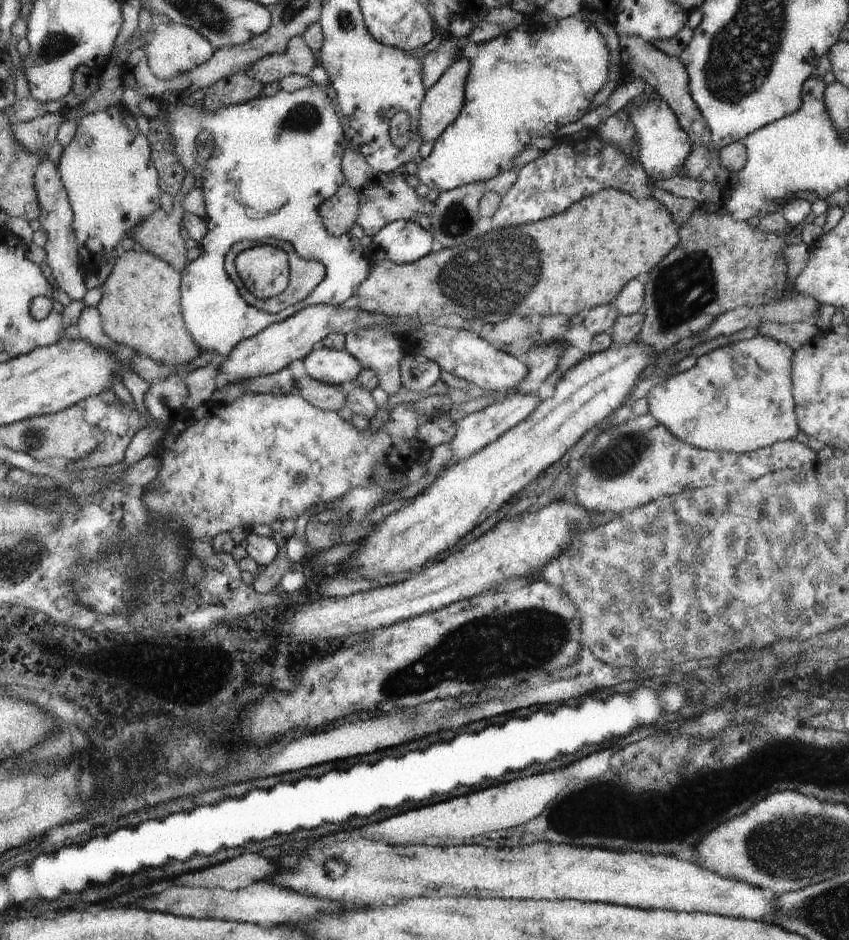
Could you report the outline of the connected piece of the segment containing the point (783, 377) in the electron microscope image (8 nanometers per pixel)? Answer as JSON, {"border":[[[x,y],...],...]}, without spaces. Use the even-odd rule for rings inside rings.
{"border":[[[760,334],[753,339],[743,339],[736,343],[730,343],[725,347],[717,348],[698,358],[697,363],[692,368],[670,376],[663,384],[659,384],[656,388],[651,388],[645,396],[651,410],[650,413],[676,438],[679,438],[681,441],[684,441],[686,444],[692,445],[693,447],[704,448],[704,450],[720,450],[720,452],[732,452],[738,455],[742,452],[754,452],[754,450],[772,446],[778,441],[794,441],[801,430],[797,423],[792,394],[791,356],[793,355],[793,352],[794,351],[788,345],[776,342],[768,337],[763,337]]]}

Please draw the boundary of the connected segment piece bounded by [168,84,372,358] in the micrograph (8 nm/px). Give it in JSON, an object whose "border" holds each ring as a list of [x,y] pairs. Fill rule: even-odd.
{"border":[[[312,84],[305,89],[294,92],[280,91],[271,97],[261,94],[258,98],[248,102],[222,107],[218,111],[203,110],[198,105],[191,107],[180,105],[171,112],[168,128],[170,128],[178,164],[181,164],[186,172],[193,172],[197,179],[203,180],[201,191],[205,200],[208,219],[205,221],[206,234],[198,243],[202,246],[202,252],[197,259],[186,263],[186,266],[183,266],[180,270],[183,321],[186,330],[198,345],[201,353],[212,351],[214,355],[220,354],[226,358],[242,340],[255,337],[271,324],[286,320],[304,307],[310,305],[340,307],[345,300],[355,294],[355,290],[368,278],[372,266],[365,253],[367,249],[360,245],[359,239],[352,236],[342,235],[337,237],[331,235],[325,229],[325,224],[319,215],[321,204],[334,196],[340,185],[345,182],[342,170],[342,155],[350,146],[346,143],[341,122],[337,120],[334,104],[322,87]],[[202,130],[208,131],[213,136],[213,153],[209,159],[199,165],[195,161],[195,140]],[[238,172],[272,172],[274,182],[278,182],[278,186],[288,192],[286,204],[280,210],[266,214],[268,222],[266,222],[266,218],[250,220],[244,214],[244,206],[234,198],[234,196],[238,196]],[[262,238],[276,238],[277,241],[289,242],[304,260],[316,261],[325,266],[322,282],[310,293],[308,298],[281,310],[275,315],[250,306],[240,296],[236,285],[229,279],[224,270],[226,253],[234,243],[243,240],[262,240]]]}

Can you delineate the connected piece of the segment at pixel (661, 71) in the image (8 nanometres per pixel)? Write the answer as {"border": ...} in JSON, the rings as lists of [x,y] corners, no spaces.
{"border":[[[618,35],[618,40],[622,52],[621,62],[626,64],[636,78],[642,78],[650,89],[654,90],[666,104],[670,106],[676,115],[681,127],[690,126],[688,118],[692,118],[694,124],[698,124],[700,130],[708,129],[707,122],[702,116],[698,107],[693,103],[688,90],[688,75],[679,57],[671,57],[658,50],[652,43],[646,42],[636,35]]]}

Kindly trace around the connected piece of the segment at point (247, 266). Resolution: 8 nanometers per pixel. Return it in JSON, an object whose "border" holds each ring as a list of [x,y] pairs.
{"border":[[[257,246],[235,256],[244,286],[261,299],[279,295],[289,283],[289,256],[278,247]]]}

